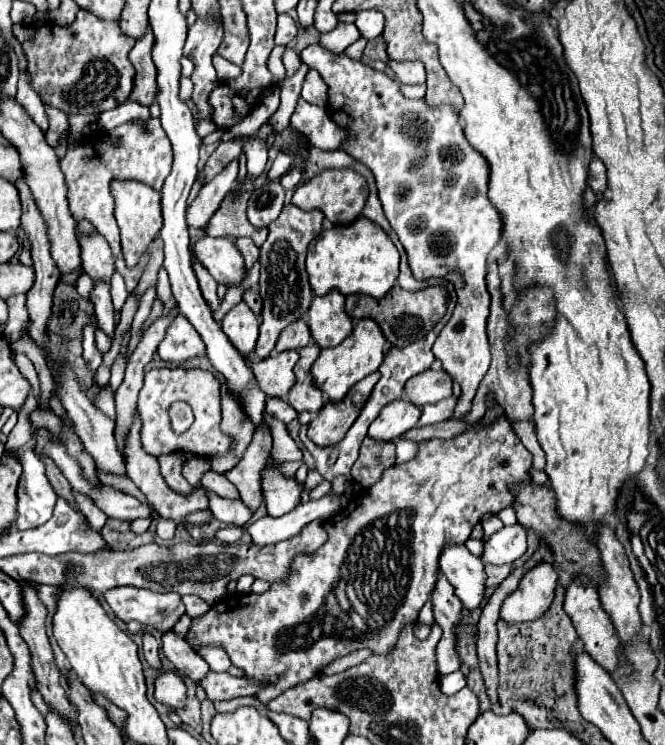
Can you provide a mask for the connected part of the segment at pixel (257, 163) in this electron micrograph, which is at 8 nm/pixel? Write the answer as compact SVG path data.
M249 137L247 142L244 143L242 151L246 155L246 166L248 172L256 178L264 172L266 160L268 160L268 144L260 138Z

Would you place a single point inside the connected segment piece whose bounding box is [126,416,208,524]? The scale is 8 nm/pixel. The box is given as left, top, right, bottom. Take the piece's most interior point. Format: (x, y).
(143, 469)

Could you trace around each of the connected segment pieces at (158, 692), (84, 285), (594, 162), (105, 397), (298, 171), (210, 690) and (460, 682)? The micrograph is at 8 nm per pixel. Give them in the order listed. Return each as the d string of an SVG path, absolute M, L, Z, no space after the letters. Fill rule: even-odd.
M160 672L154 680L154 698L172 708L180 710L186 706L186 684L176 672Z
M83 273L77 280L77 292L87 300L90 300L90 292L93 288L93 281L86 273Z
M592 158L590 162L590 174L588 174L588 186L594 192L604 192L608 186L608 178L606 178L606 166L602 164L600 158Z
M106 386L106 388L102 388L102 392L94 400L94 404L98 404L104 414L110 414L110 418L114 418L114 398L112 398L112 394L114 392L110 390L110 386Z
M290 168L282 178L280 178L280 184L284 186L284 190L294 190L300 182L300 178L304 176L304 170L302 168Z
M208 672L206 678L202 678L198 684L204 688L204 692L210 700L230 700L236 696L254 694L254 686L250 686L250 682L246 682L246 678L234 678L230 674Z
M460 670L440 677L440 689L451 696L466 686L466 679Z

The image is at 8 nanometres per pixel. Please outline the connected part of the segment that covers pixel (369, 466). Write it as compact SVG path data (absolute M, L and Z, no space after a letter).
M366 438L360 448L360 458L352 466L352 482L360 488L370 488L376 484L386 468L390 468L396 460L394 442L374 442Z

